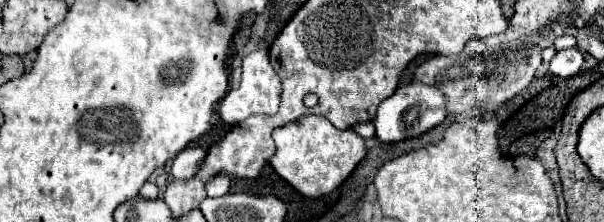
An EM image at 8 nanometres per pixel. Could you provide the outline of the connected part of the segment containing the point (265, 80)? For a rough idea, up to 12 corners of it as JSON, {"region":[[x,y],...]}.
{"region":[[268,49],[244,57],[240,87],[222,99],[230,125],[274,115],[282,81]]}

